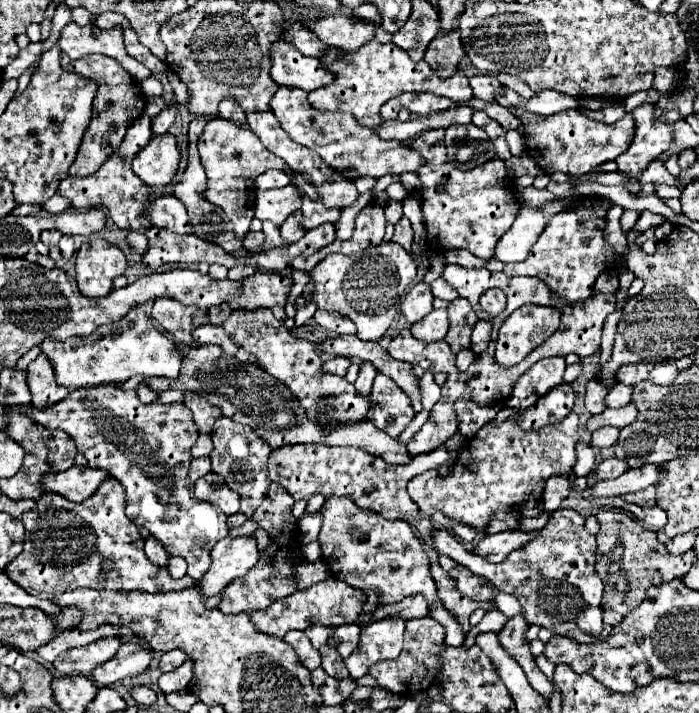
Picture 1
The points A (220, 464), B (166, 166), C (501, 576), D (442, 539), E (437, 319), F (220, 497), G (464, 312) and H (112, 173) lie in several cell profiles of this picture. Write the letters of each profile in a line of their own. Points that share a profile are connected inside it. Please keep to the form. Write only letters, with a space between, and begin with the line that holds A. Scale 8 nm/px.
A
B
C D
E
F
G
H

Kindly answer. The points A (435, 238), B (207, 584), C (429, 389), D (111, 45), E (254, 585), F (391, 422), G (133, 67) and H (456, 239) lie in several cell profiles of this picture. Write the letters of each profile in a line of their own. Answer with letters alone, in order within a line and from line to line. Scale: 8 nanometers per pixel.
A H
B
C
D G
E
F

